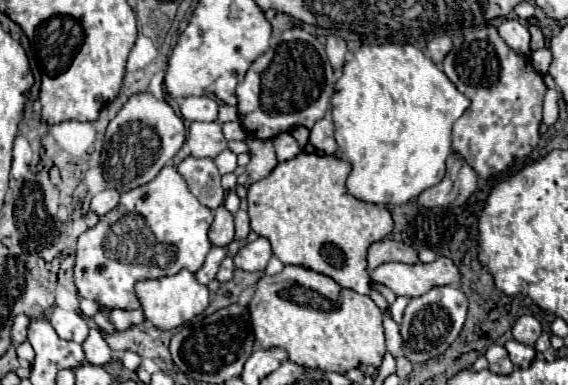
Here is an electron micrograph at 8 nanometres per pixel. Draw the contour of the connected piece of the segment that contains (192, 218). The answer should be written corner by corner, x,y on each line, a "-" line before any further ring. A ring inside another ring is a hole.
174,166
162,168
150,184
124,192
120,204
78,238
74,284
80,298
100,304
106,316
114,308
140,308
134,294
136,282
172,276
182,268
190,272
202,268
212,248
208,240
212,220
212,210
192,196
180,172

